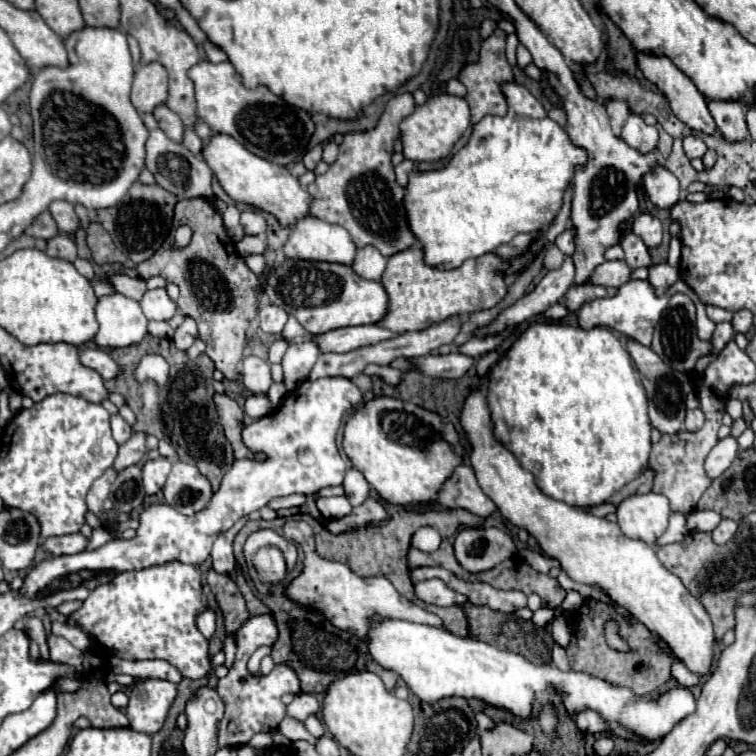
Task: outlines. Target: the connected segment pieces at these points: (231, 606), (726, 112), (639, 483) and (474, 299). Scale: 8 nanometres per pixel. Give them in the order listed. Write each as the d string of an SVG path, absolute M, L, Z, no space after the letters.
M209 569L209 573L207 573L207 583L209 583L211 591L215 593L217 603L219 603L219 607L221 607L223 615L225 615L227 631L235 633L235 631L239 629L239 625L241 625L243 621L247 621L247 617L249 617L239 587L235 585L235 581L233 581L229 575L217 573L215 569Z
M707 101L707 107L717 123L719 133L727 137L727 141L739 141L739 137L747 137L745 109L739 101Z
M647 469L647 471L643 471L637 479L633 479L631 483L627 483L627 485L621 487L619 491L615 491L607 503L617 505L619 501L623 501L623 499L627 499L627 497L631 497L631 495L649 493L649 491L651 491L651 485L653 485L653 471Z
M419 247L399 251L387 259L387 267L381 277L381 285L389 295L389 309L377 325L393 333L405 333L439 323L451 315L467 315L489 309L507 293L503 269L505 261L493 253L487 253L479 259L467 259L461 267L443 271L423 265L423 253Z

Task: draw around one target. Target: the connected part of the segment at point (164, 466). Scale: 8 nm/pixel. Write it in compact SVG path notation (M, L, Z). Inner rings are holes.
M157 457L157 459L149 459L143 465L143 485L147 495L157 493L167 479L167 473L171 471L171 461L167 457Z

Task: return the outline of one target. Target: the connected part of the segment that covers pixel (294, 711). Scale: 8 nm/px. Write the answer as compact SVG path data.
M297 693L293 701L287 705L287 715L293 719L307 719L309 715L319 711L319 701L311 693Z

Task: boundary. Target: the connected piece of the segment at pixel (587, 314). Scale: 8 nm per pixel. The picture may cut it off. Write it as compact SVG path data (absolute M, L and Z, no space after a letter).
M631 279L627 285L621 285L617 289L617 293L613 297L603 297L603 299L593 299L593 301L587 301L585 305L581 305L581 309L577 311L577 317L579 317L579 325L583 329L591 329L591 327L597 327L597 325L603 325L603 327L609 327L609 329L615 329L643 345L649 345L651 343L651 335L653 335L653 327L657 325L663 309L665 309L665 303L669 303L669 299L675 295L675 293L685 293L687 297L691 297L691 301L695 303L697 307L697 335L703 339L703 341L709 341L713 331L715 331L715 323L705 315L705 303L697 297L697 293L683 281L675 281L663 295L657 295L655 293L655 287L649 283L649 281L639 281L639 279Z

